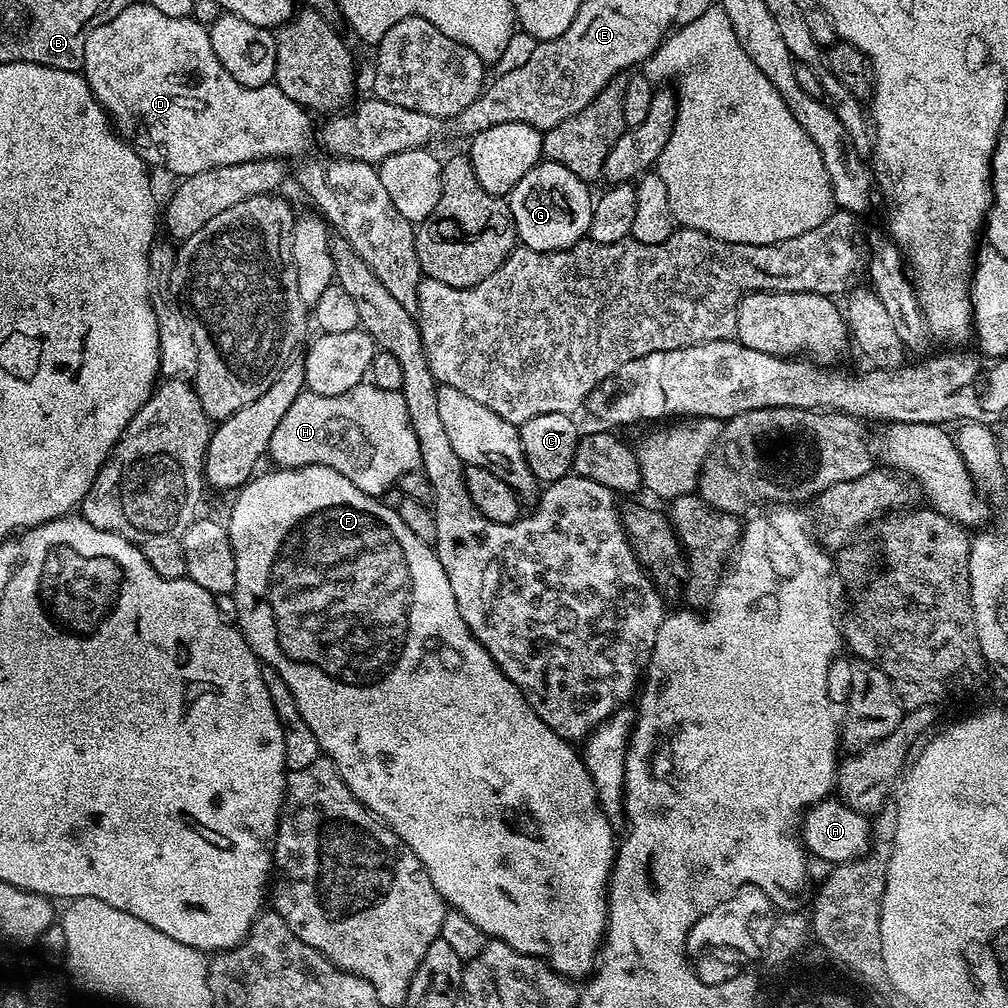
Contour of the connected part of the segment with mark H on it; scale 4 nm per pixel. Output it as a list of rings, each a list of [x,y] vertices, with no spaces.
[[[361,382],[350,388],[350,390],[346,390],[346,392],[332,396],[322,396],[307,390],[303,391],[290,405],[290,409],[288,409],[285,416],[282,417],[280,425],[276,427],[270,440],[268,456],[269,459],[272,458],[277,463],[275,465],[280,468],[305,468],[308,465],[322,465],[328,469],[336,470],[338,474],[349,479],[351,485],[357,486],[358,490],[362,490],[362,492],[368,496],[378,498],[385,495],[384,492],[390,486],[392,488],[394,485],[397,485],[402,475],[420,468],[421,446],[418,444],[418,438],[417,434],[414,432],[413,424],[410,422],[409,407],[406,406],[404,393],[401,392],[401,390],[382,390],[381,387],[376,387],[370,382]]]

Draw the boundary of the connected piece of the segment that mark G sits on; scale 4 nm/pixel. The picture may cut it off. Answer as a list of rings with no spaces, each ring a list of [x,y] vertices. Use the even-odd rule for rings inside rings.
[[[552,160],[535,164],[530,174],[506,197],[519,243],[530,250],[557,252],[573,248],[579,240],[585,239],[594,203],[593,193],[588,193],[588,188],[589,185],[570,174],[566,166]]]

